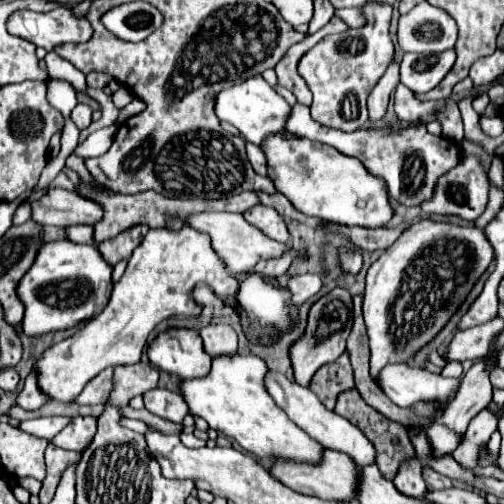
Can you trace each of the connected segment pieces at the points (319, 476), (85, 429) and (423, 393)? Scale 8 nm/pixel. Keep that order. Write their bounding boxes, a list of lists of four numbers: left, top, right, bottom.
[[269,449,359,501],[51,417,95,451],[375,363,459,409]]

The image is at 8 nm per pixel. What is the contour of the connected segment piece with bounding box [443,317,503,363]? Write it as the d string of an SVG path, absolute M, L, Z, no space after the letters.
M495 317L485 325L477 325L467 331L457 331L447 345L443 359L447 363L451 361L467 361L467 359L483 359L489 351L489 341L493 335L503 331L503 319Z

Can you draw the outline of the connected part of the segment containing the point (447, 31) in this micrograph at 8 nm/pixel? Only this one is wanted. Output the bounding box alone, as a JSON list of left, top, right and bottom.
[397,1,457,53]

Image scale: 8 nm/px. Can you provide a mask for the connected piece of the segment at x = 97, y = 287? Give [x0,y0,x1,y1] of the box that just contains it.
[17,239,113,335]

